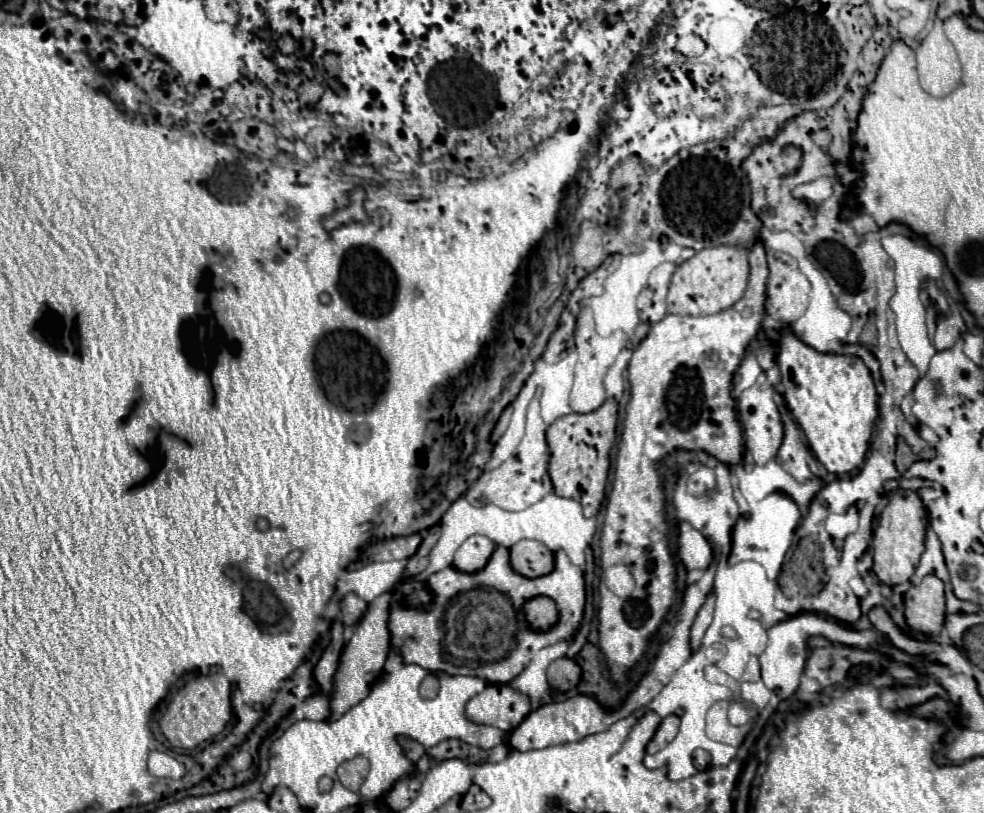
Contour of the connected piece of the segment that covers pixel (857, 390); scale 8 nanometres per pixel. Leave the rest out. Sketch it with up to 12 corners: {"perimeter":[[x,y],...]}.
{"perimeter":[[780,333],[788,409],[832,475],[866,457],[878,395],[852,355]]}

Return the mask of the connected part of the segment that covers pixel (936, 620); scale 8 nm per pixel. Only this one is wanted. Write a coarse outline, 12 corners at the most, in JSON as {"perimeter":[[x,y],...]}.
{"perimeter":[[926,575],[904,597],[912,629],[938,635],[944,627],[944,585]]}

